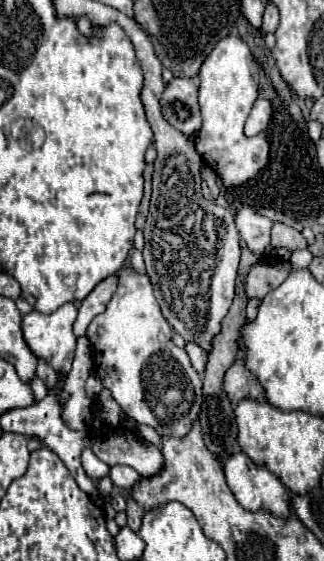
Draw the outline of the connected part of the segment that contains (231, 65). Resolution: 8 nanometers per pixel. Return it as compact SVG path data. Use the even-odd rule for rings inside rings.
M235 34L219 40L215 44L213 52L209 54L209 58L203 62L201 72L199 72L199 106L201 106L203 124L191 136L191 140L197 148L197 152L201 154L203 162L207 162L217 172L217 176L223 180L223 184L227 188L249 182L263 170L263 166L269 160L269 142L267 142L265 132L261 132L261 136L245 136L245 132L243 132L245 120L247 120L257 96L259 96L259 64L255 62L249 46L241 40L241 36L235 36Z

